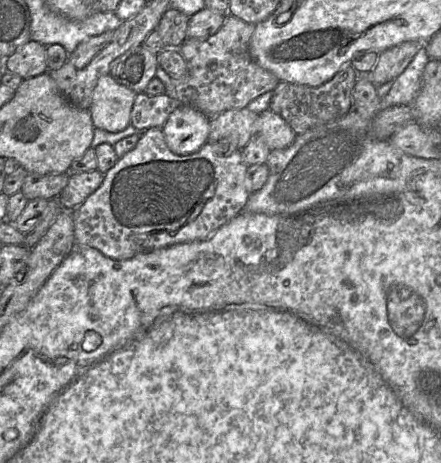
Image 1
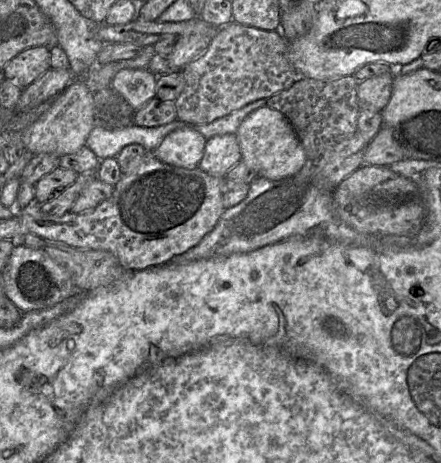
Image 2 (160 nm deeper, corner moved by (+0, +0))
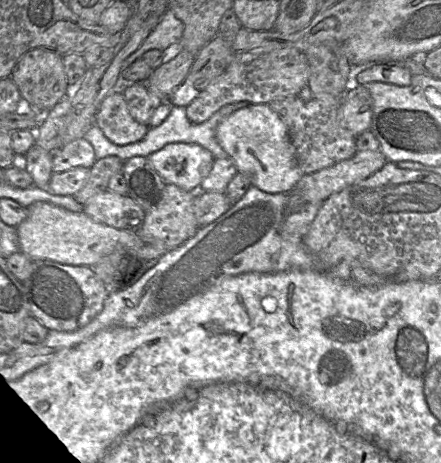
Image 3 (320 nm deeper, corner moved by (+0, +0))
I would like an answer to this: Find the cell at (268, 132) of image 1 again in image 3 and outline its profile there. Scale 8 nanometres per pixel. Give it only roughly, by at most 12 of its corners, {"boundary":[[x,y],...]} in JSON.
{"boundary":[[268,104],[227,116],[216,139],[262,191],[304,175],[287,126]]}

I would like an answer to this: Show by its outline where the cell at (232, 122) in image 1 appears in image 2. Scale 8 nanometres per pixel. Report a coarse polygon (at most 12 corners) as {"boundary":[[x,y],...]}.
{"boundary":[[236,134],[206,140],[198,166],[225,177],[241,158]]}

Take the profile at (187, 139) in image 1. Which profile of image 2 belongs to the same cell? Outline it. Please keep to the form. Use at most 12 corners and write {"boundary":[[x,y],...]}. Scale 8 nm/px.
{"boundary":[[192,127],[168,134],[153,151],[161,161],[198,167],[206,139]]}

